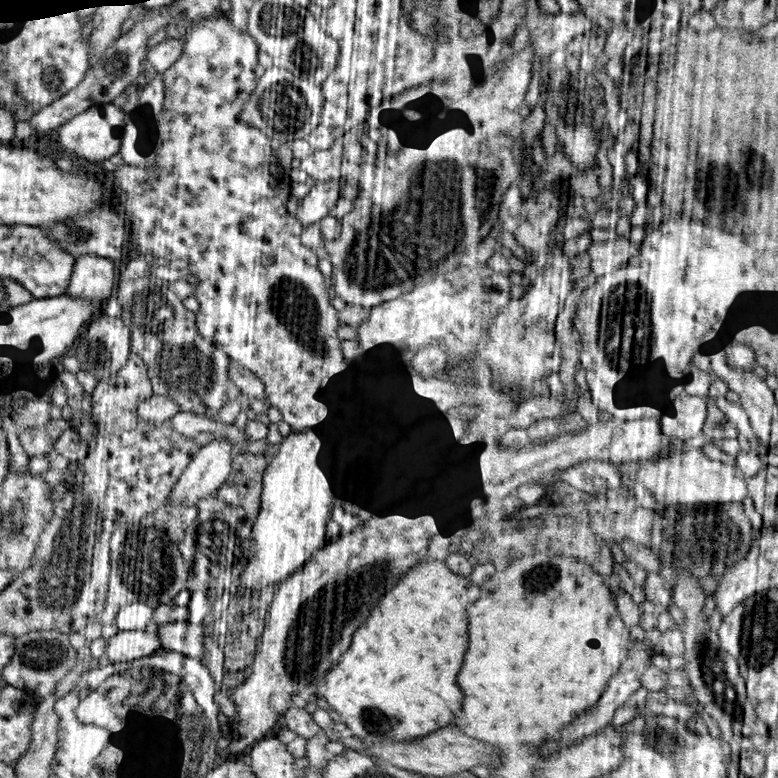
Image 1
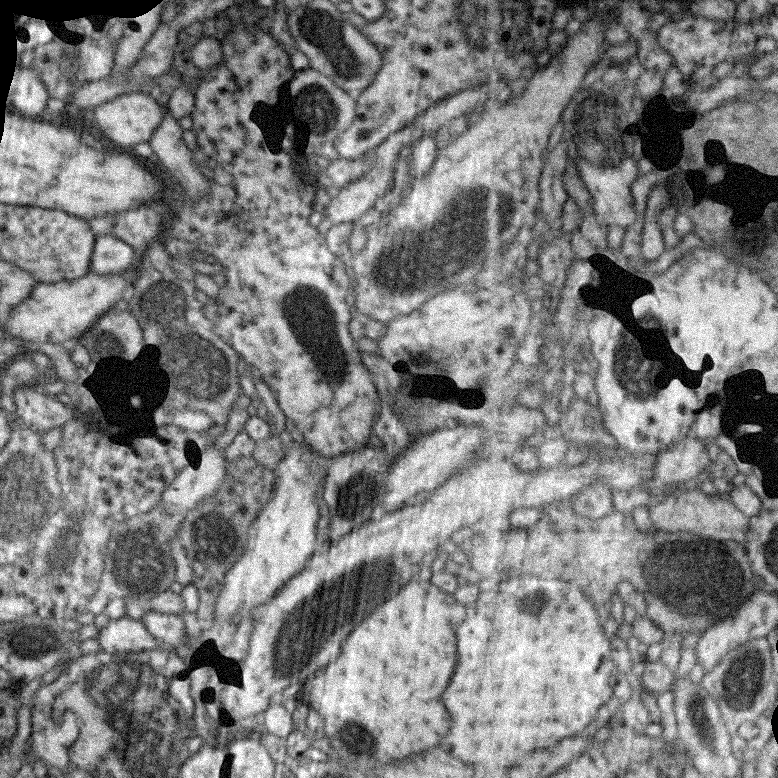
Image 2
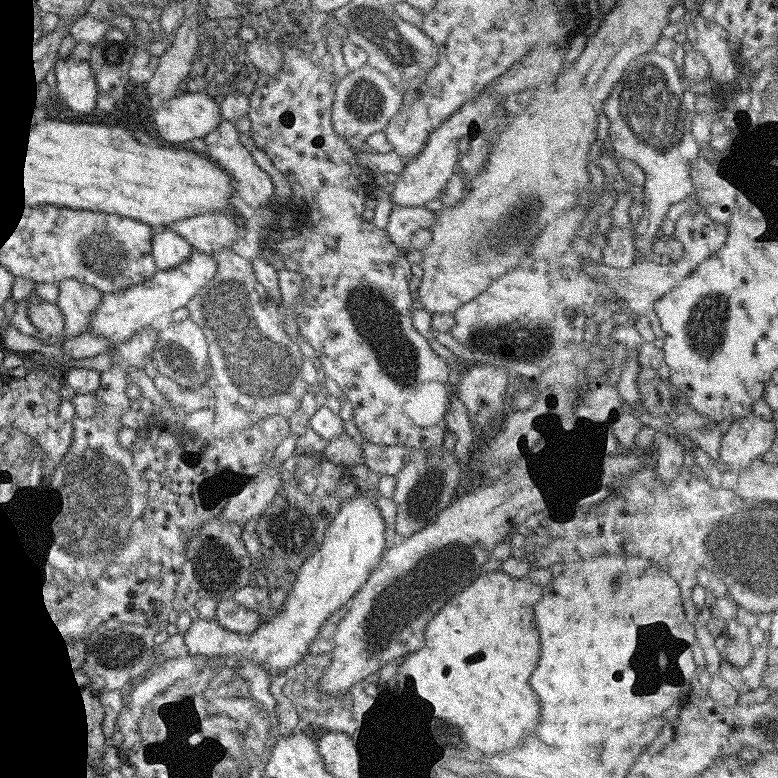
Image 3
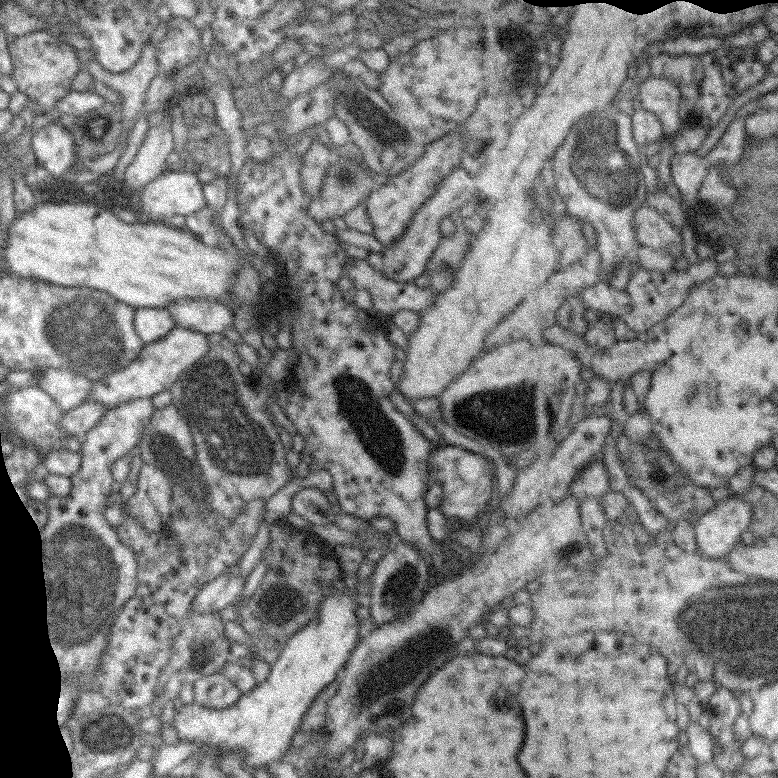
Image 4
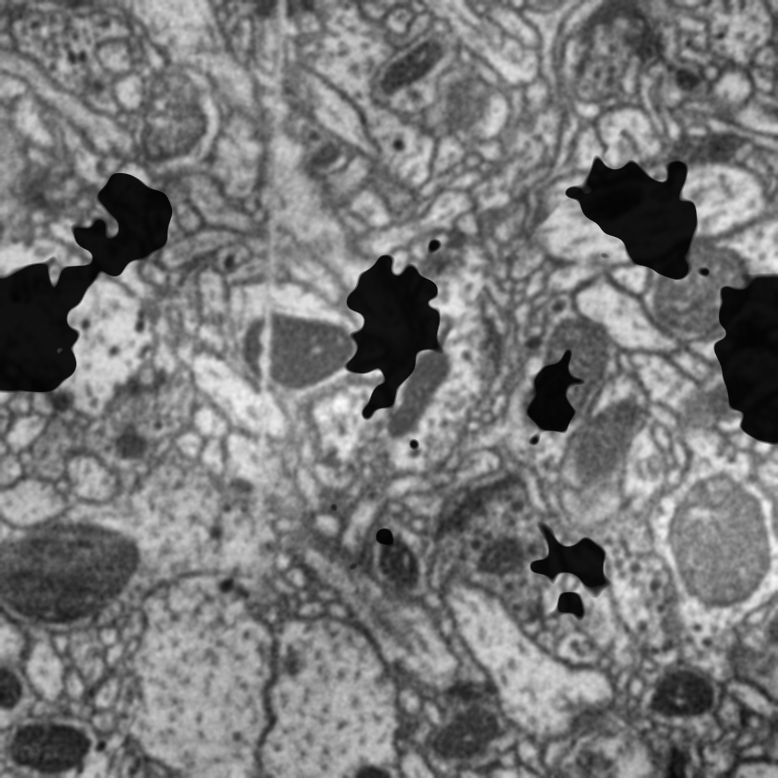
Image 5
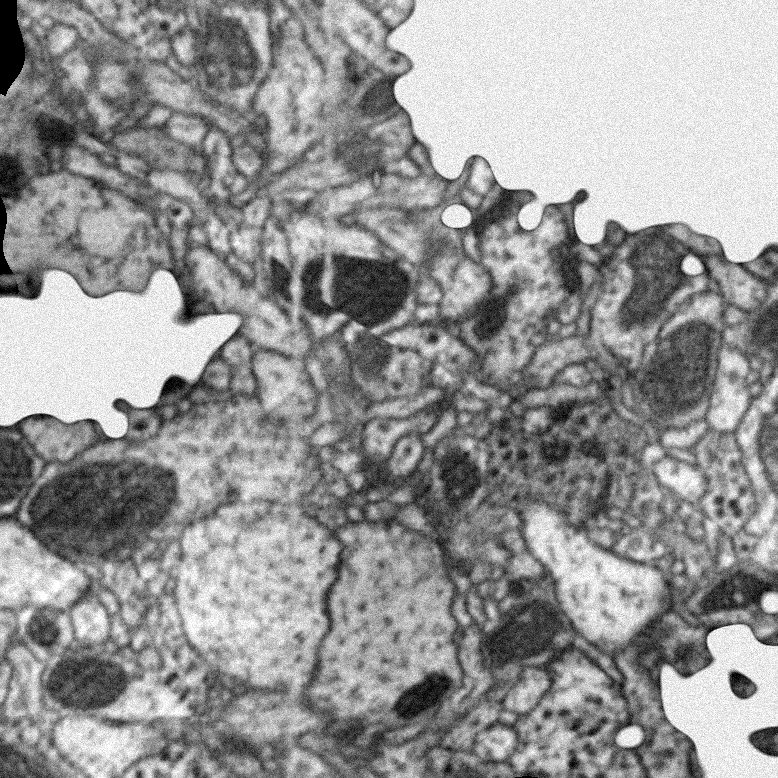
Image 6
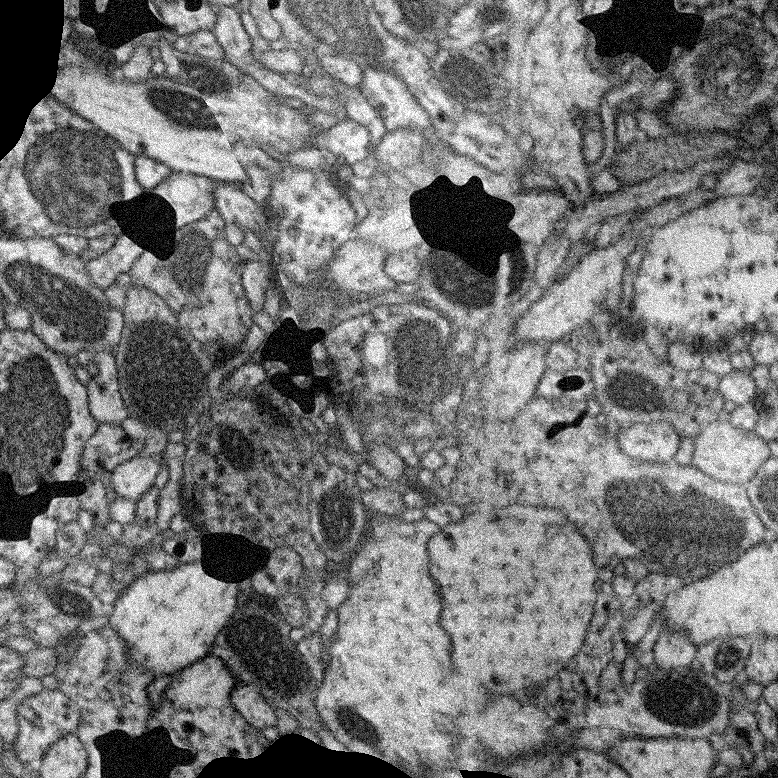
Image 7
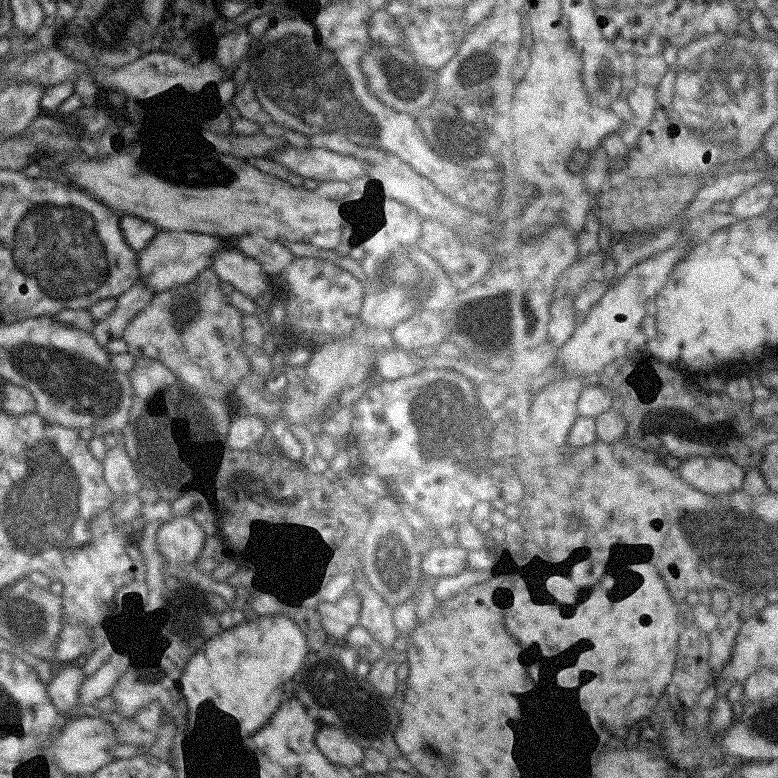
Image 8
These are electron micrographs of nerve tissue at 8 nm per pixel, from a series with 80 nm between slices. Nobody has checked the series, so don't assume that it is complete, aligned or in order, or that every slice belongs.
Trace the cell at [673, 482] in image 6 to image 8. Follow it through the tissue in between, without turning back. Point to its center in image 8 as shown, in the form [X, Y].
[180, 541]

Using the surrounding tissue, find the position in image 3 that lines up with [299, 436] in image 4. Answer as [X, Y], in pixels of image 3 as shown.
[316, 357]

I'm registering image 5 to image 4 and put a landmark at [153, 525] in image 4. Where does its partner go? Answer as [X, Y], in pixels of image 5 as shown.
[636, 481]

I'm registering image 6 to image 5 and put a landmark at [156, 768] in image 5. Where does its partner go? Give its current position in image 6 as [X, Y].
[218, 674]

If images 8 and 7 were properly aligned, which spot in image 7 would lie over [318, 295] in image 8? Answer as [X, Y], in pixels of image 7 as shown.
[307, 218]

